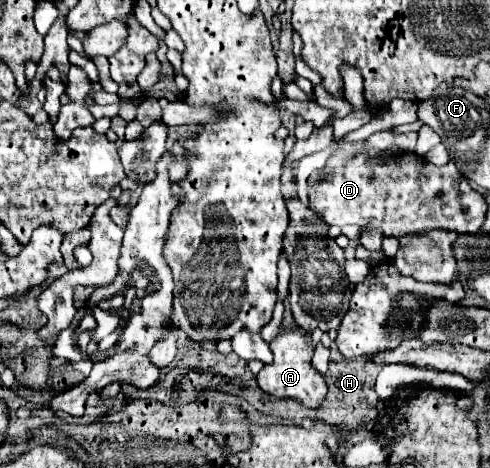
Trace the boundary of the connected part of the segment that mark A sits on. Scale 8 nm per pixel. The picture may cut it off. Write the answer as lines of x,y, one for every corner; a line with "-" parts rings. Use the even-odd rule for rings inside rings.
299,328
281,330
271,342
271,352
273,352
273,364
263,366
263,370
259,372
257,376
259,388
273,398
289,398
307,408
319,408
327,396
327,384
323,376
315,372
311,366
313,348
311,348
309,332
303,332

